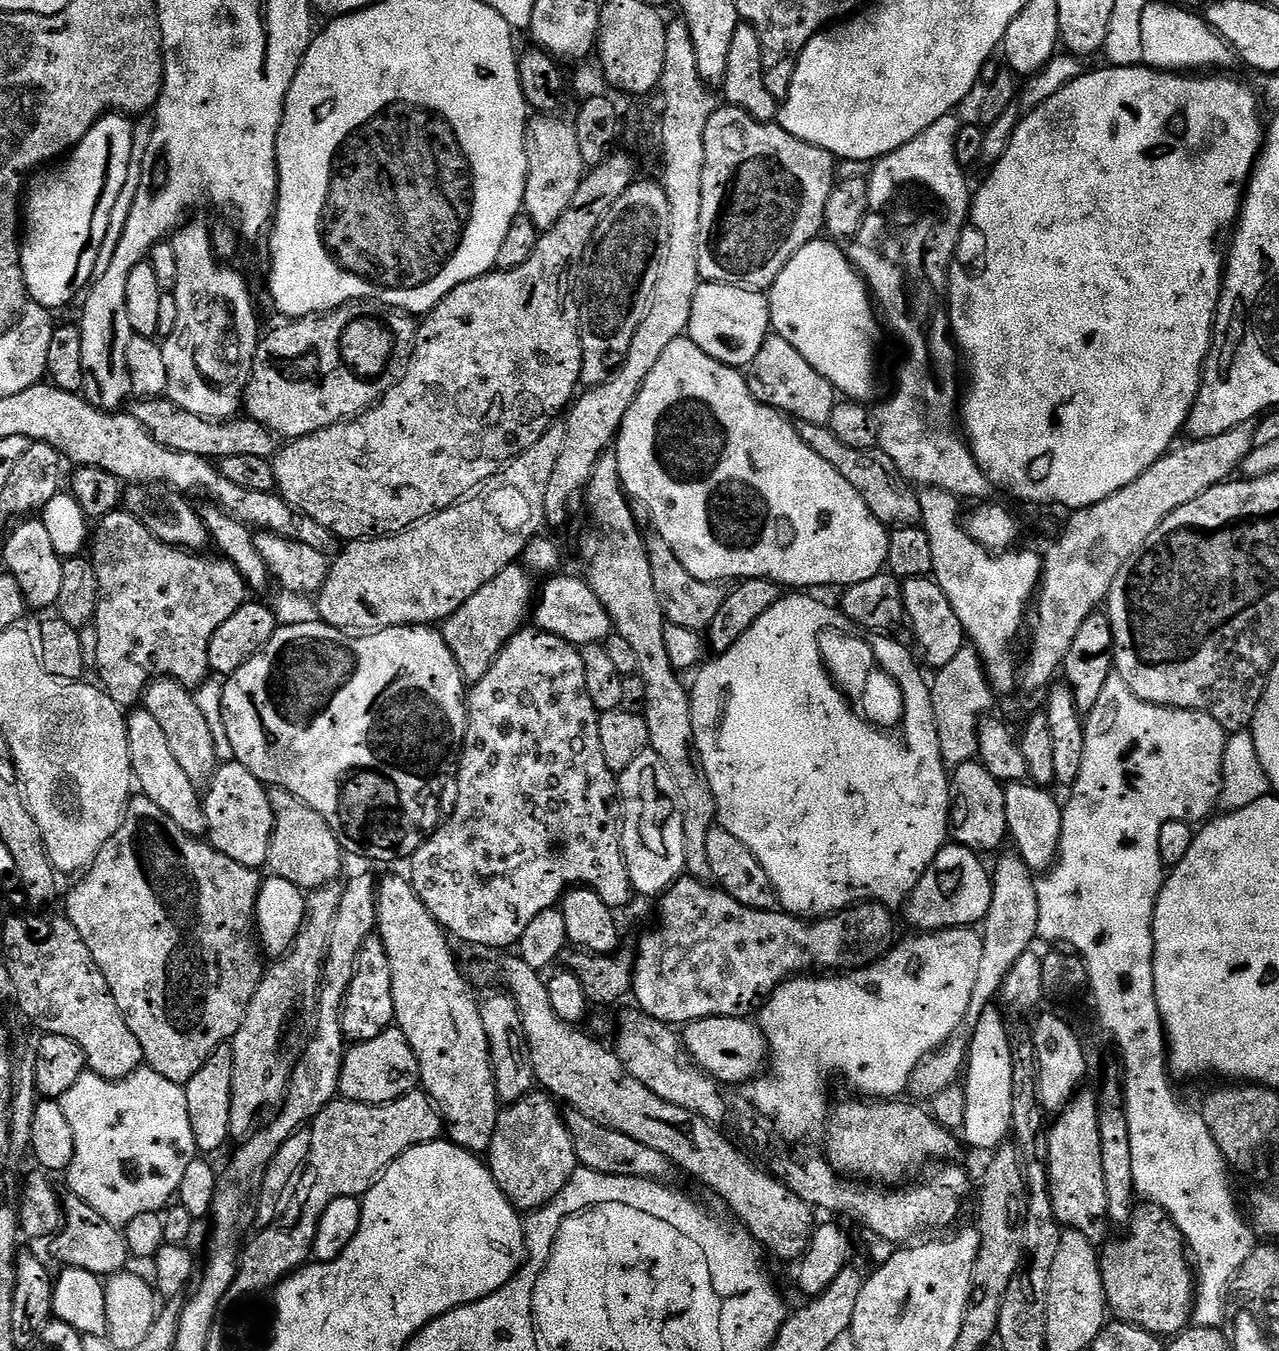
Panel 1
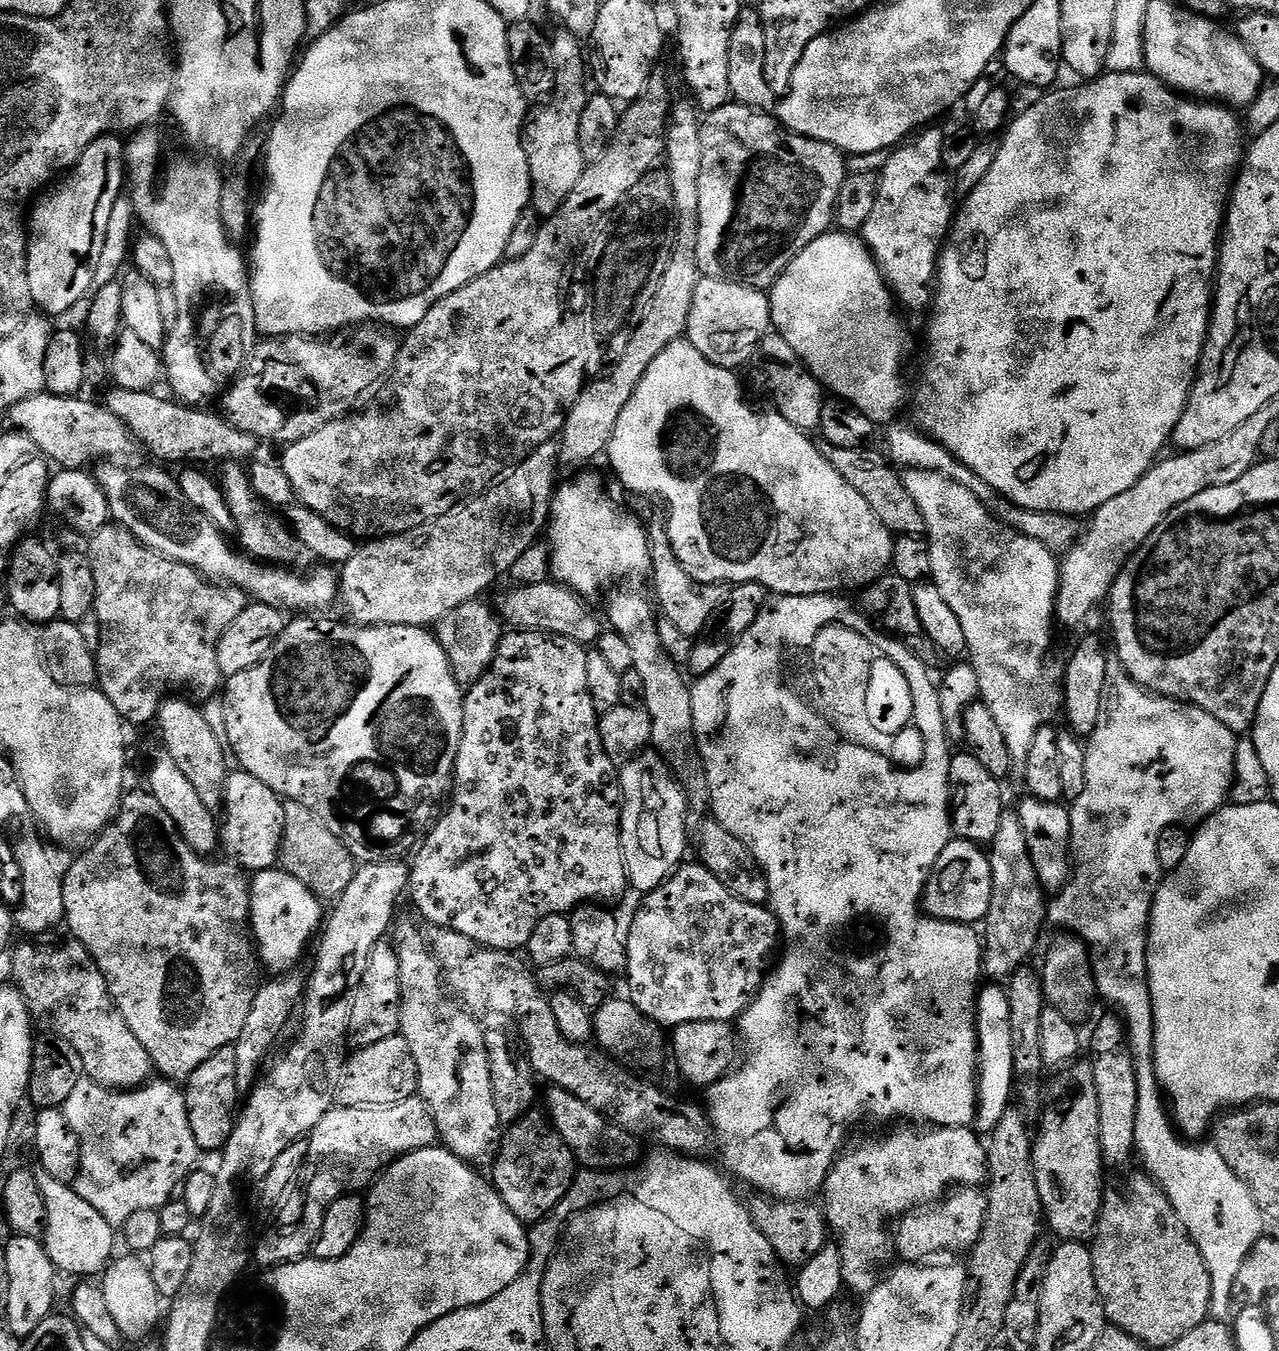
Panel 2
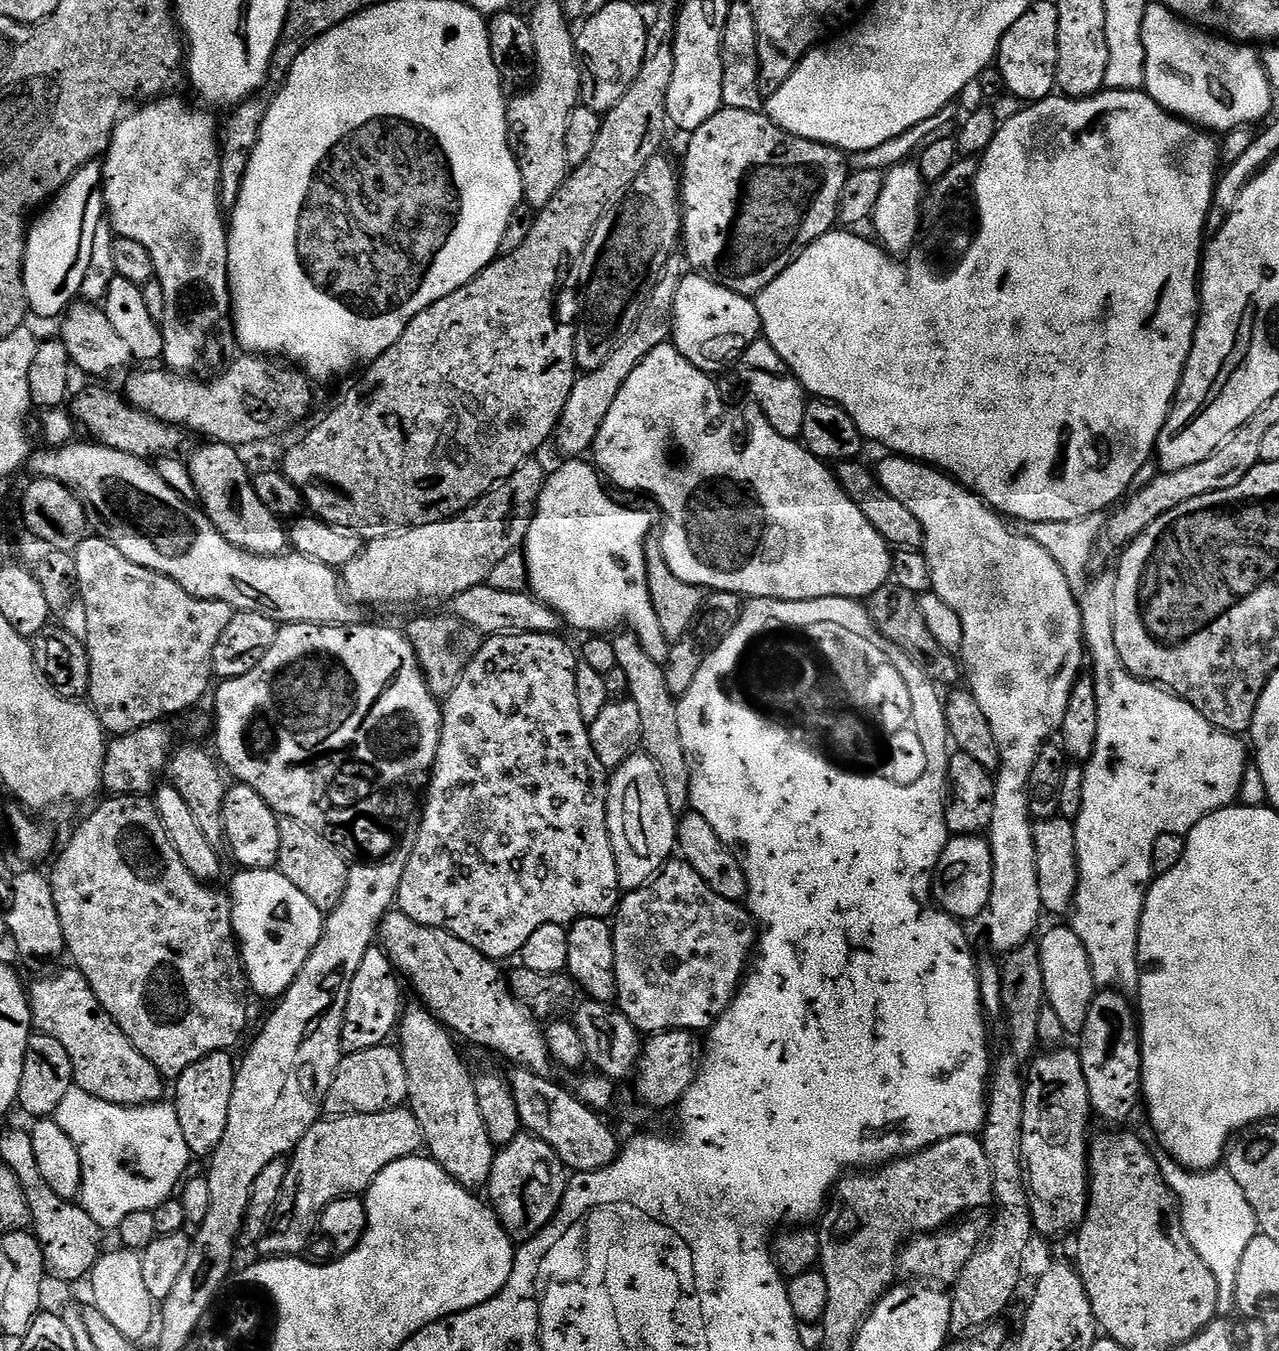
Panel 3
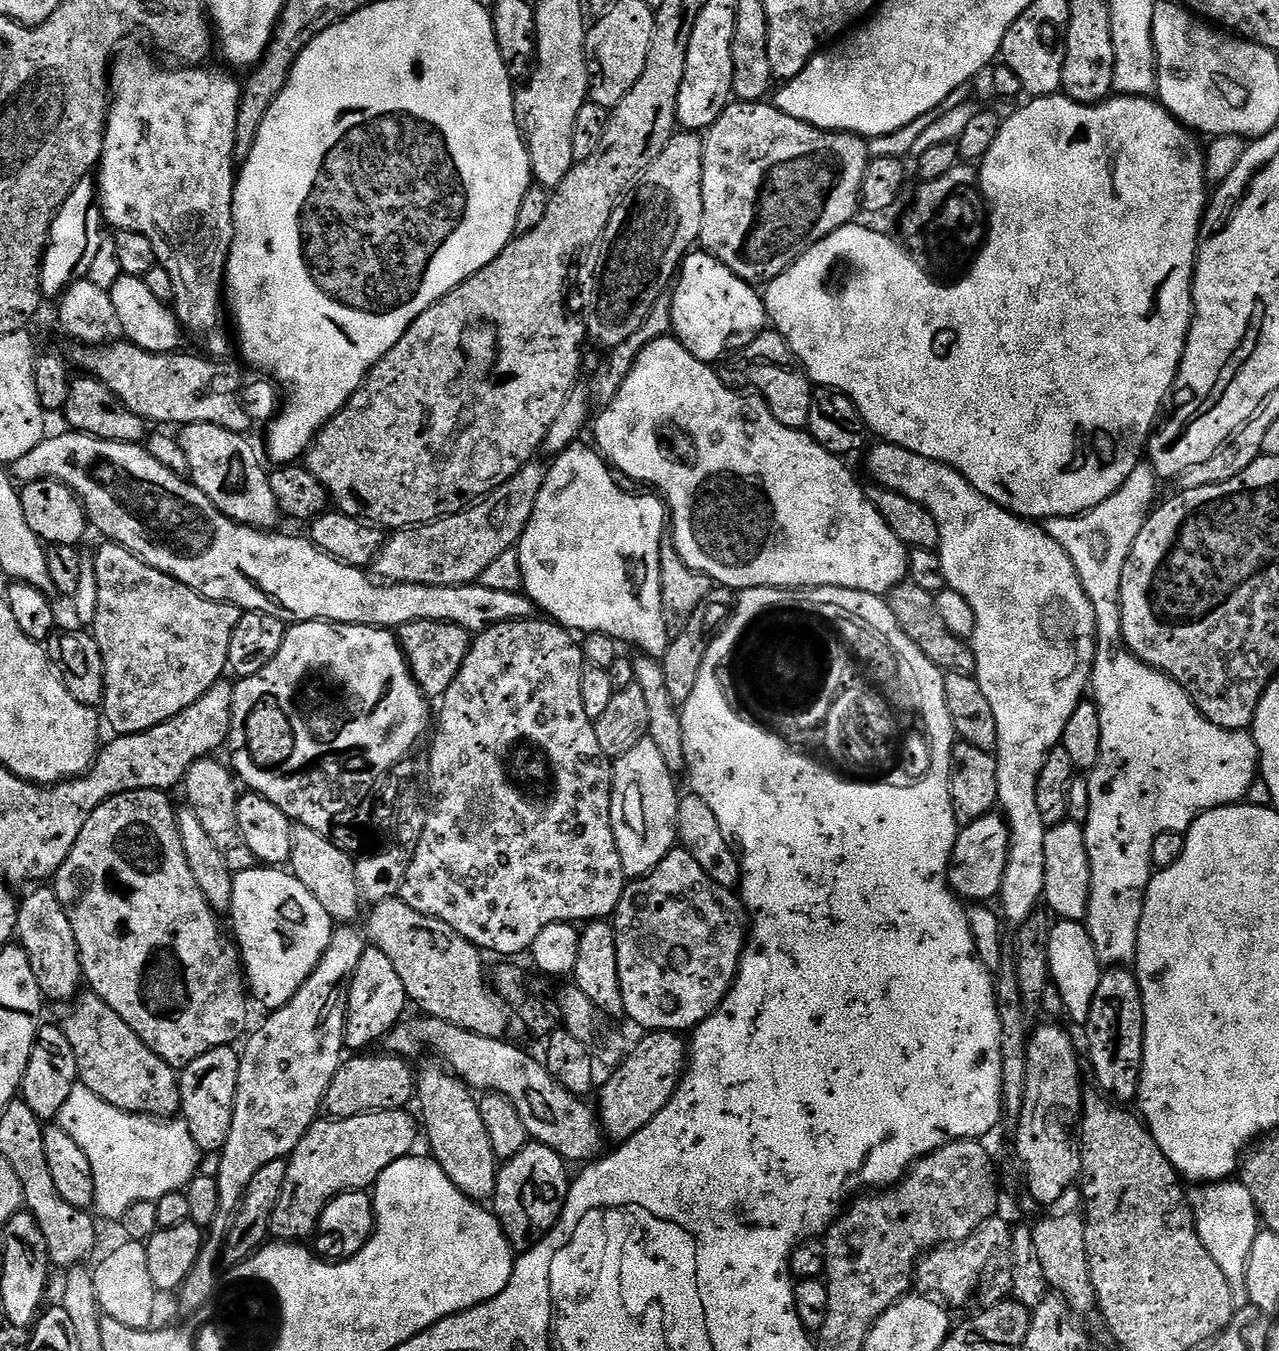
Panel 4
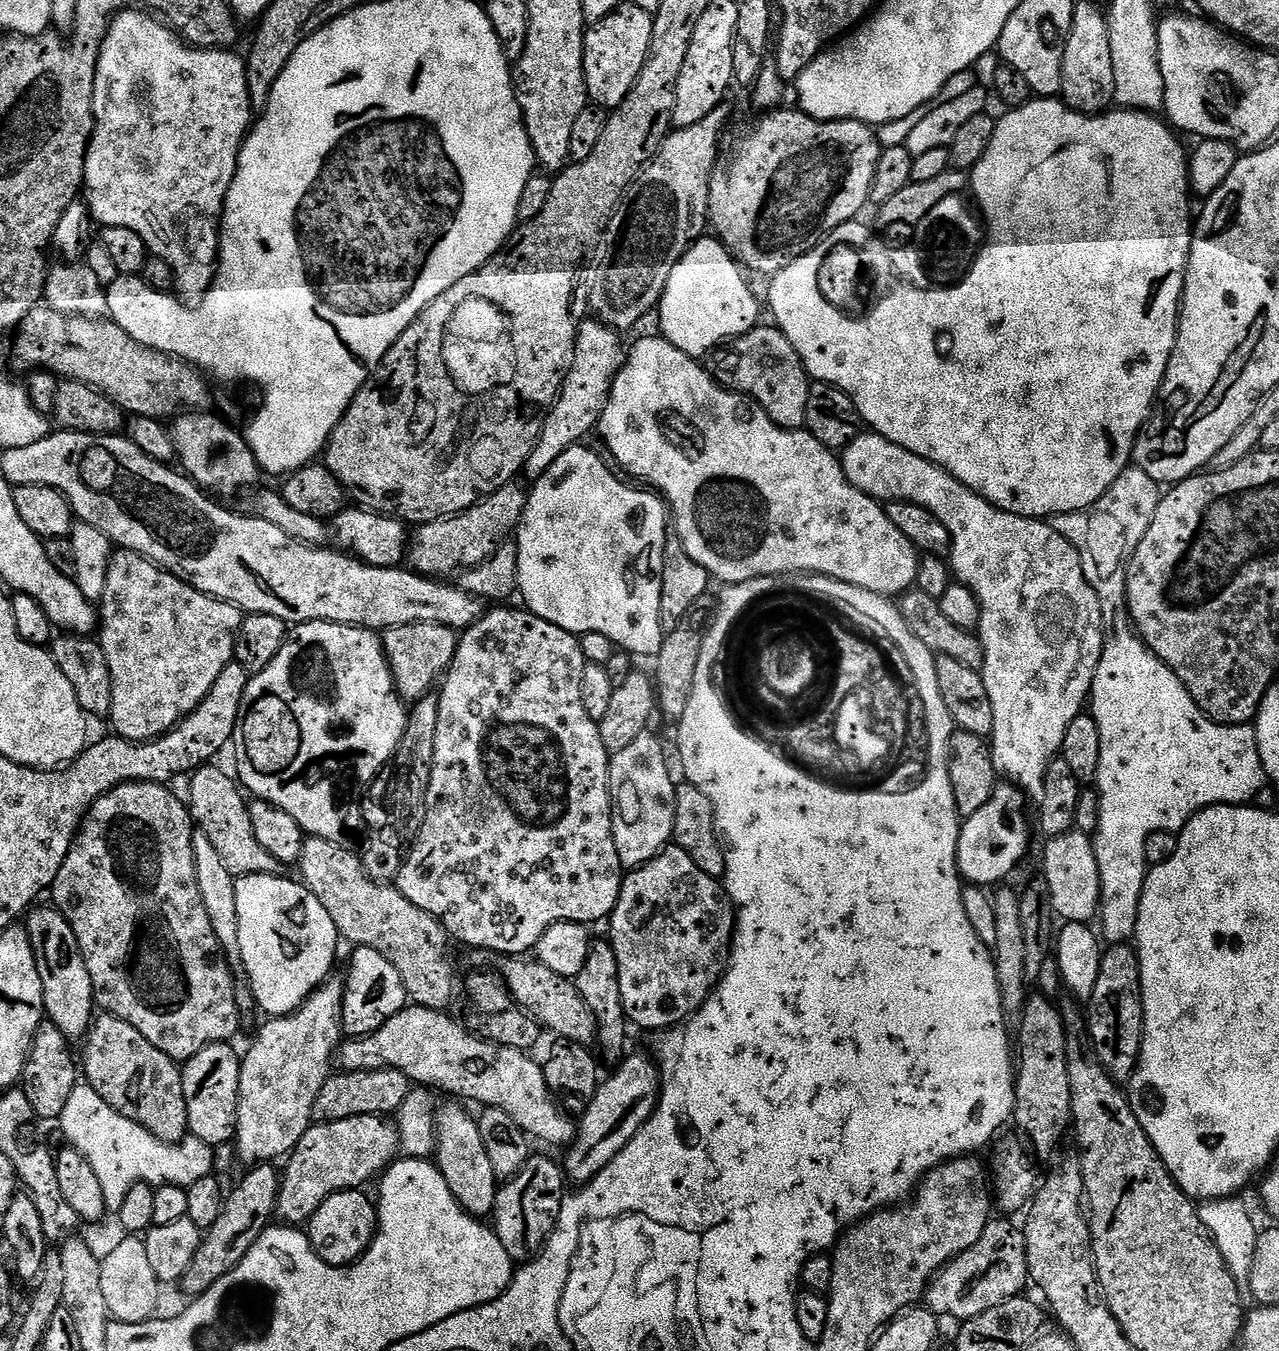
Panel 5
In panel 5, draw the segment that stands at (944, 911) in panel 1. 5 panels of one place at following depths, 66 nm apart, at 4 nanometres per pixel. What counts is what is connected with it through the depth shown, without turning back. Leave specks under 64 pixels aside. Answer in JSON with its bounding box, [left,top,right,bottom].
[956,782,1030,886]

